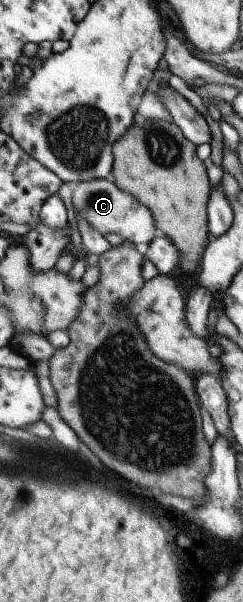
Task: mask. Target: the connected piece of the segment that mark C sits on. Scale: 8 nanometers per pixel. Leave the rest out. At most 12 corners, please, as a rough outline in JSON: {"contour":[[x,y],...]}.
{"contour":[[115,181],[73,186],[73,207],[140,253],[159,234],[152,209]]}

